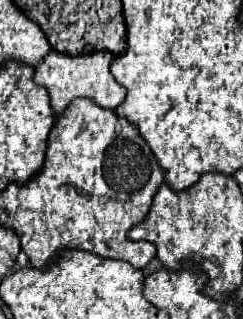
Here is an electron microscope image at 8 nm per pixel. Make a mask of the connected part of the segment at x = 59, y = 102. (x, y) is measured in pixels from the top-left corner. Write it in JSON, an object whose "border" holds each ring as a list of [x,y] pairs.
{"border":[[[52,49],[50,55],[38,65],[34,73],[34,81],[48,91],[54,115],[62,115],[66,111],[66,105],[70,105],[78,97],[92,99],[102,109],[114,111],[126,99],[126,89],[120,87],[110,73],[112,59],[114,55],[110,55],[108,51],[98,51],[92,55],[82,55],[82,57],[70,57]]]}

